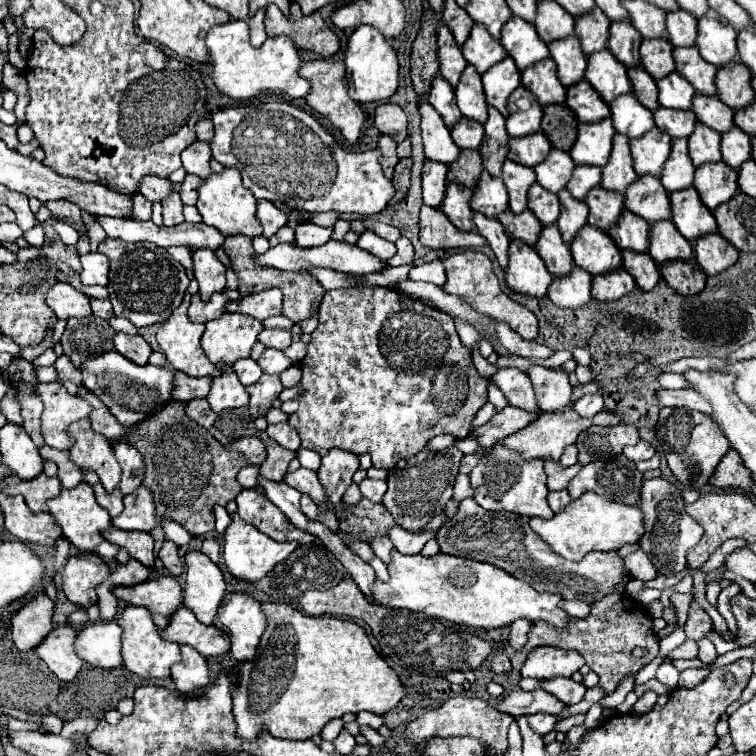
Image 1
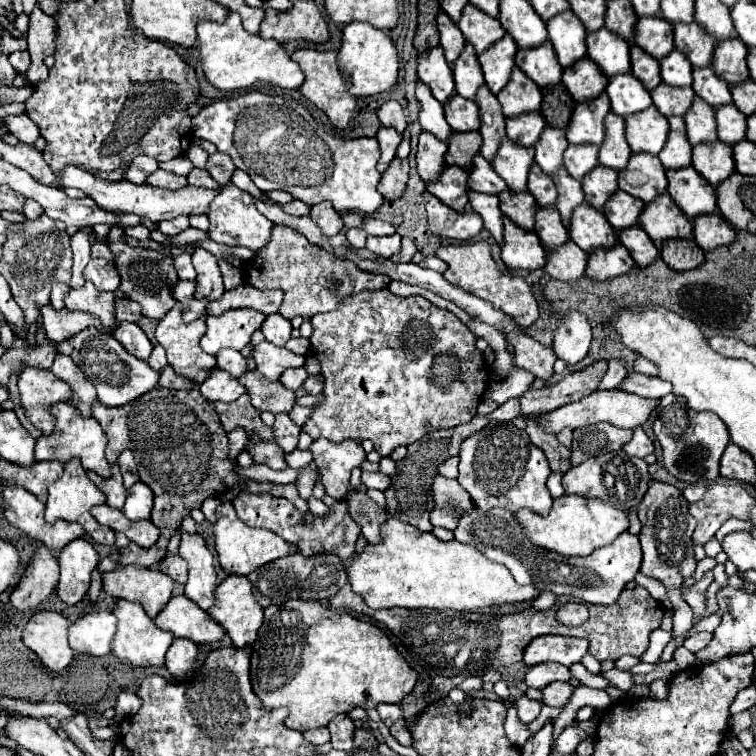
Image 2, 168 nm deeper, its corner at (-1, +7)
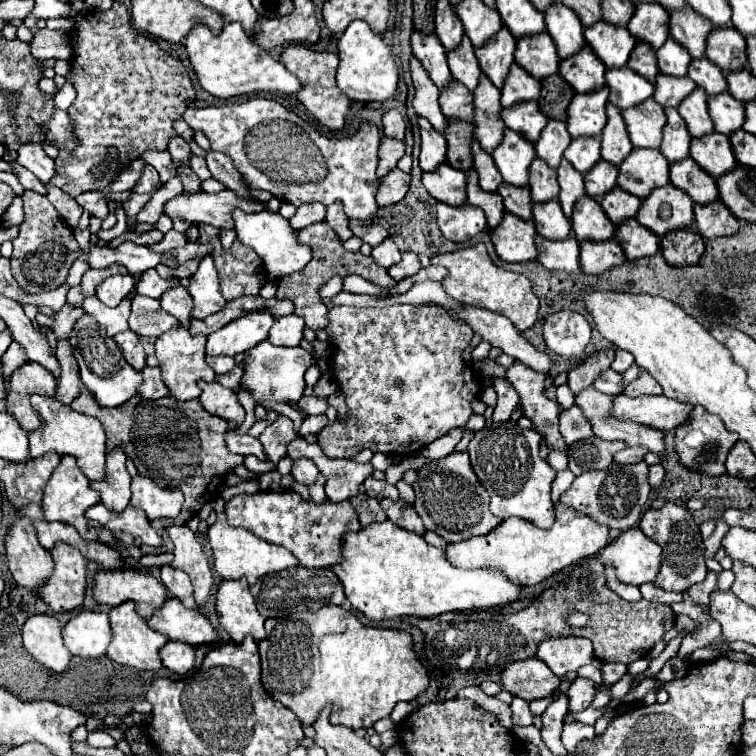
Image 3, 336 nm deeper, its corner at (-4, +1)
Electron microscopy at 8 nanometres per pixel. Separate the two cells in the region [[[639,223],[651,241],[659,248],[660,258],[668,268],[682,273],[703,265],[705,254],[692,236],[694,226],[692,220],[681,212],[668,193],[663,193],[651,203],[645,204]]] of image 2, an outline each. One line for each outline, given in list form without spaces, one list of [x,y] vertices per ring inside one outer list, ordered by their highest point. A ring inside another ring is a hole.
[[[663,193],[651,203],[645,204],[639,223],[658,248],[671,239],[693,237],[692,220],[681,212],[668,193]]]
[[[694,238],[671,239],[659,248],[660,258],[668,268],[682,273],[703,265],[705,254]]]

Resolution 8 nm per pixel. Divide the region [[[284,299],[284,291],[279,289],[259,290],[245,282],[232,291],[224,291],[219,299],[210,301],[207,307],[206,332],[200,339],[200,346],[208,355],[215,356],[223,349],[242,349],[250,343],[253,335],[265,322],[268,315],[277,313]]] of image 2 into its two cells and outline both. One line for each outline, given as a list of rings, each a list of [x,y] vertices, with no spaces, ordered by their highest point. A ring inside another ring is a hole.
[[[245,282],[232,291],[224,291],[219,299],[210,301],[207,311],[208,315],[218,316],[224,311],[251,308],[268,316],[279,311],[283,299],[283,290],[259,290]]]
[[[251,308],[224,311],[218,316],[208,315],[200,346],[211,356],[223,349],[240,352],[252,341],[251,335],[260,329],[265,318],[264,313]]]

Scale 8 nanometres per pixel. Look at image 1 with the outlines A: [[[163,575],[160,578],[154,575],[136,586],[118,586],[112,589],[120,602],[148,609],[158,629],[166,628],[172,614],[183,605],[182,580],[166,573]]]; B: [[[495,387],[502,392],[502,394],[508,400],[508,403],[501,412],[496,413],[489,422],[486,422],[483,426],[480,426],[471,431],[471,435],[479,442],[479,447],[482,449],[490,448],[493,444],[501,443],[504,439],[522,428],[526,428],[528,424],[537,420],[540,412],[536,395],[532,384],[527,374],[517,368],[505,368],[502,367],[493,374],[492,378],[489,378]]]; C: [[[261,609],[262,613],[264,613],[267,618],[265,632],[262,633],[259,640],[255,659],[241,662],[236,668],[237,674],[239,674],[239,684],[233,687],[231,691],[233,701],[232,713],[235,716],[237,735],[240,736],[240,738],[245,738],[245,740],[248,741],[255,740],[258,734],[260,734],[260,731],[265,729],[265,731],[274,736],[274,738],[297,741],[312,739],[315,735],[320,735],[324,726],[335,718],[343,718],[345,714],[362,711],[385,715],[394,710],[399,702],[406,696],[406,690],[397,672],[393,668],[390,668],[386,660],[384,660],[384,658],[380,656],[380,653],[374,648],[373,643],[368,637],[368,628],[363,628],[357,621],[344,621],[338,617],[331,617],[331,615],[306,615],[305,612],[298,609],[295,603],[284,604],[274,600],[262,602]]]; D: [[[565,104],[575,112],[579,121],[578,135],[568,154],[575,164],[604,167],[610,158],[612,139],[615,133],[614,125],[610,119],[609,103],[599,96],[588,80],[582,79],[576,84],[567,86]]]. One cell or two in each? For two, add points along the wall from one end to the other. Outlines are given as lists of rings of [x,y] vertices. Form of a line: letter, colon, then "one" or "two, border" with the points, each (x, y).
A: one
B: two, border (509, 403), (524, 408), (538, 412)
C: one
D: two, border (609, 117), (594, 121), (579, 123)

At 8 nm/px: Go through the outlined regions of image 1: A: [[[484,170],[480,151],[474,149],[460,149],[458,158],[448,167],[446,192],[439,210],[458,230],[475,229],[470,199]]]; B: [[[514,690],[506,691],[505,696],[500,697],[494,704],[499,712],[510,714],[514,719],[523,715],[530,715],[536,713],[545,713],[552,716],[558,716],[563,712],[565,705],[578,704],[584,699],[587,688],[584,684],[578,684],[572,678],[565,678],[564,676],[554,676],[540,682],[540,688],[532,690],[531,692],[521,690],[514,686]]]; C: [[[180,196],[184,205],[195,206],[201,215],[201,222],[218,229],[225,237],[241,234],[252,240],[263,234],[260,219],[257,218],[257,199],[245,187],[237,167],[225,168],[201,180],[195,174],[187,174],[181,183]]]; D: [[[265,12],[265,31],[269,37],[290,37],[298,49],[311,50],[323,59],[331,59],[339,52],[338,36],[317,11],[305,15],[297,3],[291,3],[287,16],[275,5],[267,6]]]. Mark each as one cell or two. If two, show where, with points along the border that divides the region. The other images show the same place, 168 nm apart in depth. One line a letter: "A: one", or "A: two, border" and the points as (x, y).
A: two, border (447, 183), (455, 181), (472, 189)
B: two, border (540, 688), (555, 695), (564, 705)
C: two, border (203, 180), (197, 189), (198, 197), (195, 205)
D: one

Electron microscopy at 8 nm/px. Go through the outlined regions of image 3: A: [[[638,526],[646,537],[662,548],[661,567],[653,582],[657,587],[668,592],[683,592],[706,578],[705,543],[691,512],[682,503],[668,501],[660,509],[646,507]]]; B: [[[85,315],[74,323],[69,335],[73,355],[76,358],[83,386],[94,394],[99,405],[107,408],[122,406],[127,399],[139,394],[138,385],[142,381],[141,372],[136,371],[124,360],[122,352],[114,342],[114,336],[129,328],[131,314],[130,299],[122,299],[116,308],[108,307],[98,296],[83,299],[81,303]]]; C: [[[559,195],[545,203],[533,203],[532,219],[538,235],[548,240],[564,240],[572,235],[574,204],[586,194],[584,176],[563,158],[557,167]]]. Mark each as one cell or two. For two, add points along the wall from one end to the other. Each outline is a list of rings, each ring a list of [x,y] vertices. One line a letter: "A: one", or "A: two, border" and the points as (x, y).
A: one
B: two, border (85, 314), (91, 314), (113, 338)
C: two, border (557, 199), (562, 213), (570, 220)

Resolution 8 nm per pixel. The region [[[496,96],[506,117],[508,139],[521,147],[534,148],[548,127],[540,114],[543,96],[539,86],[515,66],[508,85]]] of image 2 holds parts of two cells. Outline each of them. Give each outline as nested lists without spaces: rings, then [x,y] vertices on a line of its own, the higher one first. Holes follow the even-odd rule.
[[[516,66],[512,71],[508,85],[503,87],[503,90],[496,96],[506,118],[540,111],[540,105],[543,102],[539,86]]]
[[[540,111],[525,113],[524,116],[506,118],[506,136],[516,145],[525,148],[534,148],[547,127]]]

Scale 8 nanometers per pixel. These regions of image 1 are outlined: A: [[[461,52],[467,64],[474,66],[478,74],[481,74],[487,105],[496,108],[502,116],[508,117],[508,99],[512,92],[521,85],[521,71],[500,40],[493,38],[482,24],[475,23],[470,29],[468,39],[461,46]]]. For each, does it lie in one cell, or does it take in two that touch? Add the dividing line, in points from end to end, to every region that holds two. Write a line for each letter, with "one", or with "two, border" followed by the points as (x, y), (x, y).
A: two, border (508, 55), (499, 62), (494, 63), (481, 75)

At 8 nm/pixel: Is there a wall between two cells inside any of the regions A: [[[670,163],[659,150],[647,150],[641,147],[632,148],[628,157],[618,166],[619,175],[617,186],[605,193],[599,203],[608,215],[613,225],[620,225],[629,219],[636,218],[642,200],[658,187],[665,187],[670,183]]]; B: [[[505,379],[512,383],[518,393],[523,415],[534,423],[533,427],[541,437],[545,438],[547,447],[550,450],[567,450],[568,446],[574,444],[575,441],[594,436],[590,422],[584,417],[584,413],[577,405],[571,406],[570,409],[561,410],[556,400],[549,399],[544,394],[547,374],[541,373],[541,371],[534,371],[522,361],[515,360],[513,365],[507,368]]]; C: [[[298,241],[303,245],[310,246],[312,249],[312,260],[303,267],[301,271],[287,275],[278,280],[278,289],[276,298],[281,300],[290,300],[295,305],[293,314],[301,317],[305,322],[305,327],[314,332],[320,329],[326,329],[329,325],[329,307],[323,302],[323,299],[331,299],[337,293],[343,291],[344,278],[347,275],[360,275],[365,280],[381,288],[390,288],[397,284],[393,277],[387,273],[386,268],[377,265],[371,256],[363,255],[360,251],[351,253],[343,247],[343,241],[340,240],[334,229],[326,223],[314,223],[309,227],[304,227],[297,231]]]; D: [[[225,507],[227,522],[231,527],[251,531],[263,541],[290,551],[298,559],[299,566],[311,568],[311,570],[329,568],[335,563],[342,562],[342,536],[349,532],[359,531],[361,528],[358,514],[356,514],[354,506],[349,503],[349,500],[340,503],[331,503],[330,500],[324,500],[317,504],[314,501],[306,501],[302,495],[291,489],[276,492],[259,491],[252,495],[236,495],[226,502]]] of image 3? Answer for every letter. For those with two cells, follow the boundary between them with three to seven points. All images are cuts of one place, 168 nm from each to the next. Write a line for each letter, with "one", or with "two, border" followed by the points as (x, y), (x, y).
A: two, border (617, 186), (619, 185), (629, 193), (635, 194), (641, 200)
B: two, border (561, 410), (558, 413), (558, 429), (568, 445)
C: two, border (344, 277), (334, 275), (320, 289), (320, 295), (323, 298)
D: one

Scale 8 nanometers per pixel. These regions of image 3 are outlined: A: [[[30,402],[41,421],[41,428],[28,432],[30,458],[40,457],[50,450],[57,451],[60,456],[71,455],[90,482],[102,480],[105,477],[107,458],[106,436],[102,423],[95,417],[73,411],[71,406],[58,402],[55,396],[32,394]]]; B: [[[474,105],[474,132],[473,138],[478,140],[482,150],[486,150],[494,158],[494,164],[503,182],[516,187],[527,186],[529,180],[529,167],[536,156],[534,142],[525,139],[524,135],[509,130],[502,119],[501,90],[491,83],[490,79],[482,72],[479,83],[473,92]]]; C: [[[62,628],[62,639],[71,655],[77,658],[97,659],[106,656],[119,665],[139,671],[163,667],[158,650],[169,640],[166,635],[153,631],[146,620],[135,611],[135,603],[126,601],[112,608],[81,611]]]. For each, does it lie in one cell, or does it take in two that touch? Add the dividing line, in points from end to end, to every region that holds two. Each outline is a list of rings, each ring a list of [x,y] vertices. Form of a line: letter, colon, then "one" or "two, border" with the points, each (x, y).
A: one
B: two, border (507, 128), (503, 132), (501, 140), (491, 151), (491, 154)
C: two, border (107, 610), (111, 638), (105, 650), (105, 655)

